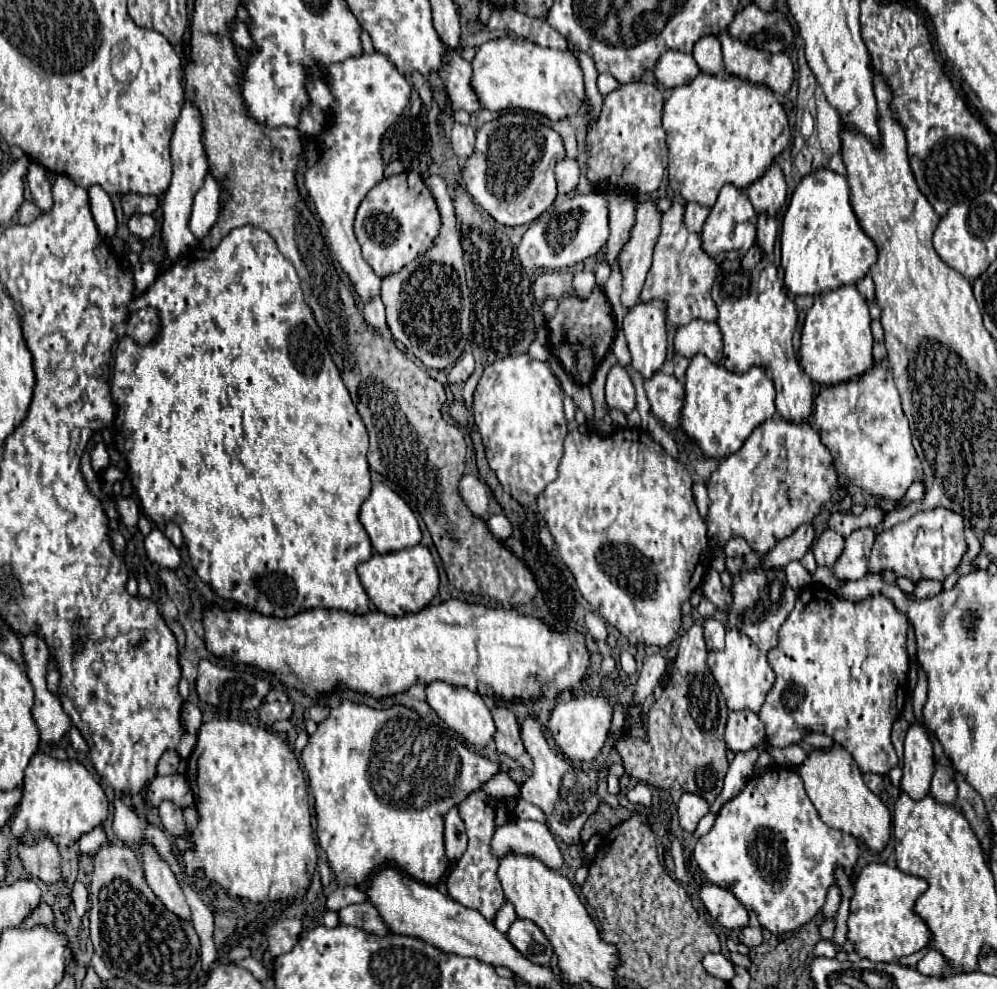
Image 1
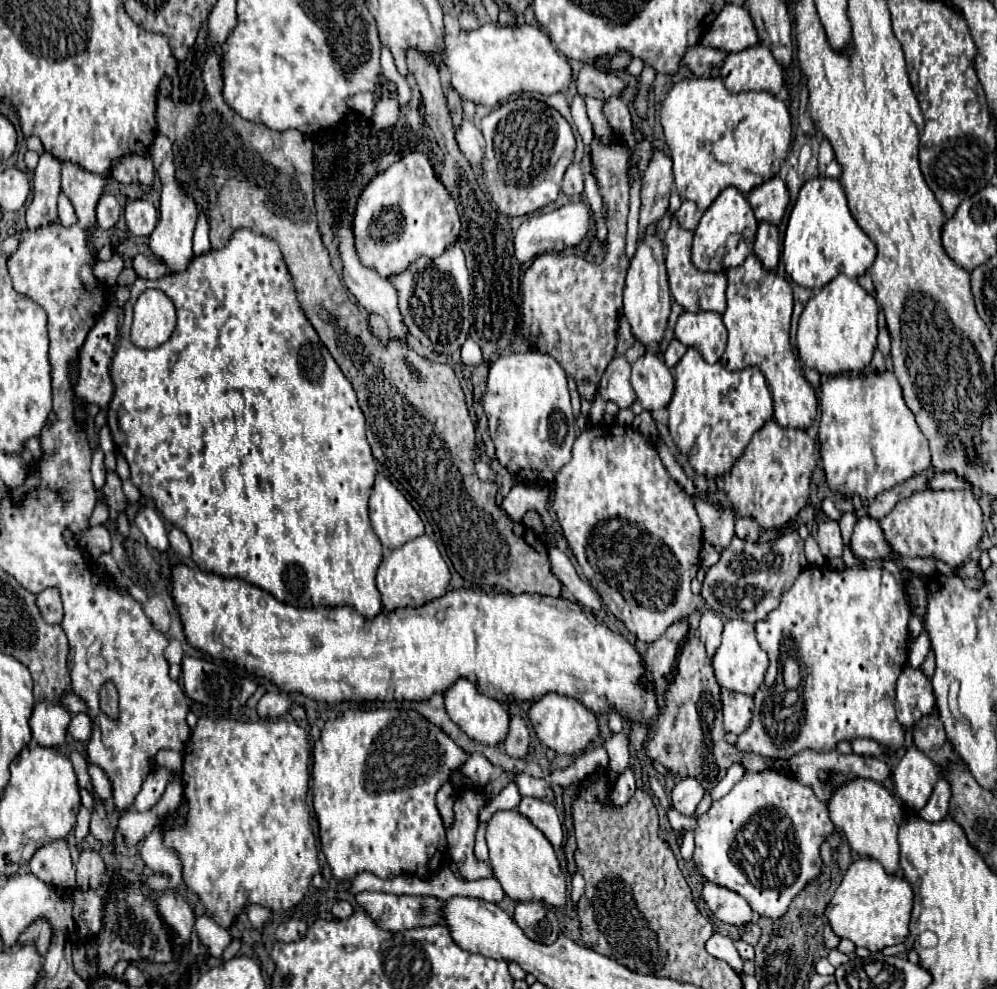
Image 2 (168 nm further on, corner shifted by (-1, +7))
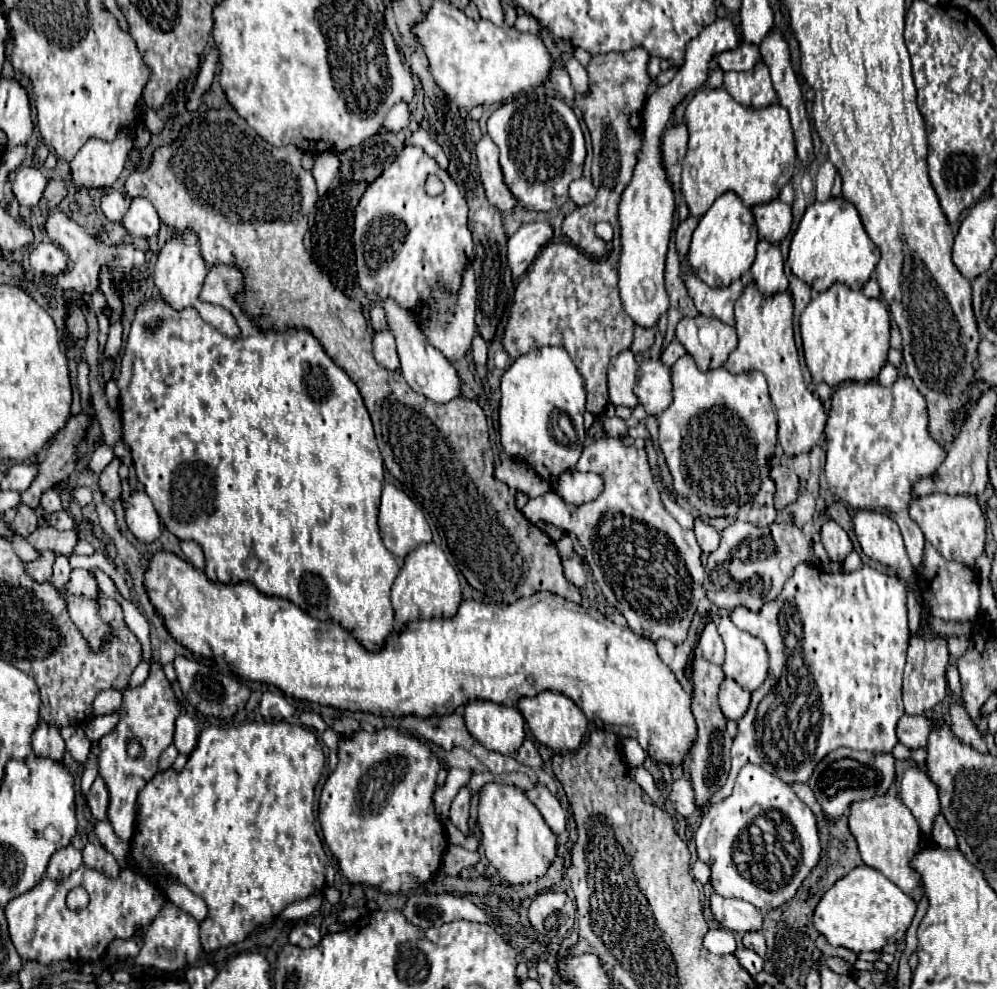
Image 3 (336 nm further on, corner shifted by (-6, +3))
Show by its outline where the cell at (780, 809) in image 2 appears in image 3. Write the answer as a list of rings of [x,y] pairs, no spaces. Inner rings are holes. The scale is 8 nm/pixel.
[[[745,764],[735,780],[735,788],[729,798],[713,804],[703,816],[699,830],[695,832],[699,860],[711,866],[711,886],[721,896],[743,898],[761,912],[769,912],[797,892],[805,876],[819,862],[821,846],[817,834],[817,820],[809,806],[805,806],[793,788],[777,776],[765,772],[757,764]]]

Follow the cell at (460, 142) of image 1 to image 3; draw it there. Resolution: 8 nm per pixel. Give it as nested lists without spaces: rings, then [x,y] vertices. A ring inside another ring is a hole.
[[[485,134],[477,142],[477,162],[479,162],[479,174],[481,174],[481,184],[485,188],[485,196],[489,204],[499,208],[501,212],[513,212],[519,204],[517,198],[505,188],[505,178],[501,172],[499,164],[499,148],[493,144],[493,140]]]

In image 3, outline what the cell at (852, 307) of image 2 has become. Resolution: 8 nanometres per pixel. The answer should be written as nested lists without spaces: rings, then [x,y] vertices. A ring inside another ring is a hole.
[[[833,284],[827,292],[821,292],[801,314],[801,338],[805,348],[805,362],[815,382],[827,382],[837,386],[841,382],[869,382],[877,380],[881,368],[887,364],[889,352],[889,310],[881,298],[867,298],[861,290],[853,292],[843,284]]]

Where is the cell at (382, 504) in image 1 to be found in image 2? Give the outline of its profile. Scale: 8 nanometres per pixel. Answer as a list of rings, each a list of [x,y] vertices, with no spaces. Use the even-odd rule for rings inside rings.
[[[384,476],[376,478],[376,484],[374,484],[374,490],[372,490],[372,496],[370,496],[370,522],[372,522],[372,528],[378,534],[382,546],[386,550],[400,548],[408,540],[414,540],[414,538],[424,534],[424,524],[422,524],[418,512],[402,496],[402,492]]]

